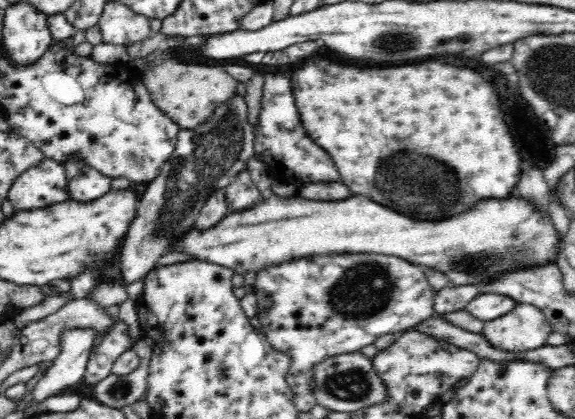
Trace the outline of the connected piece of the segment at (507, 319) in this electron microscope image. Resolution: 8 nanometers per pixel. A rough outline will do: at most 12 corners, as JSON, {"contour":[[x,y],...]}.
{"contour":[[532,304],[484,321],[483,335],[505,352],[546,345],[553,332]]}

